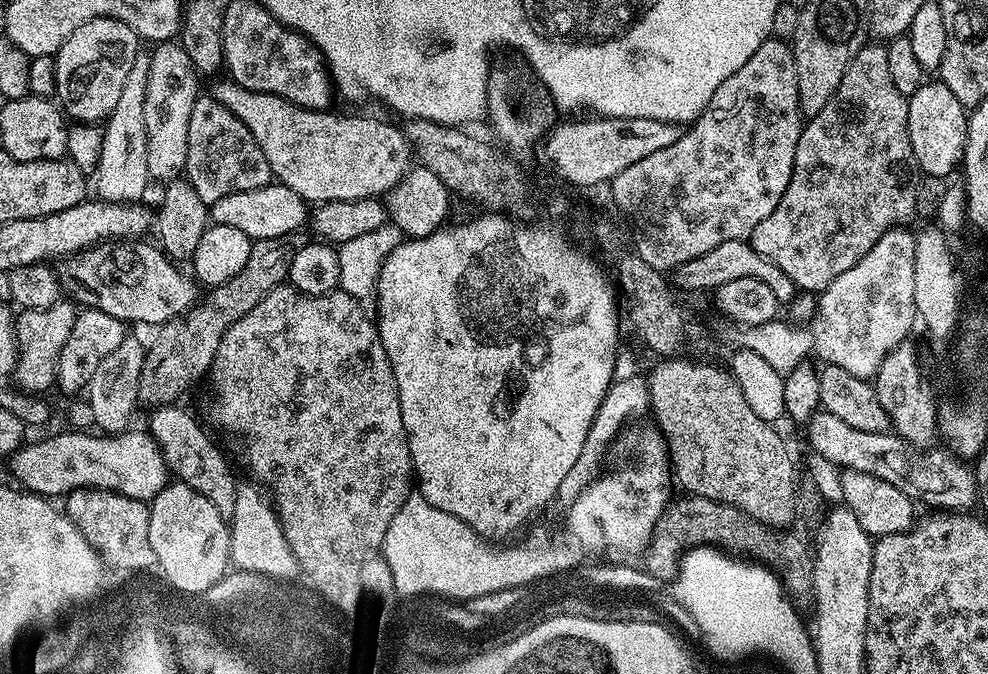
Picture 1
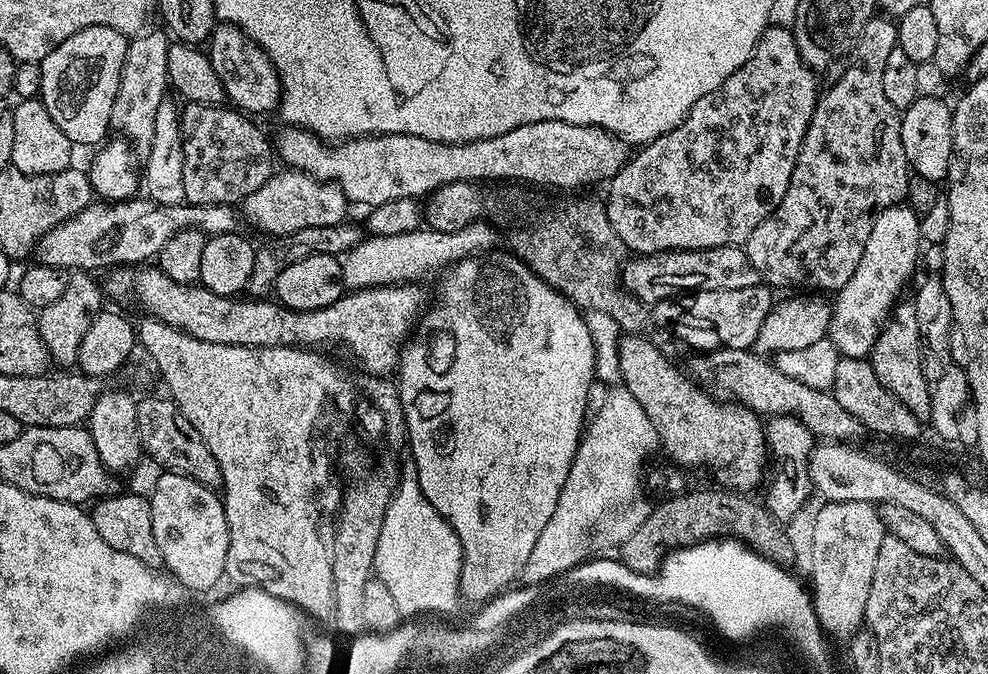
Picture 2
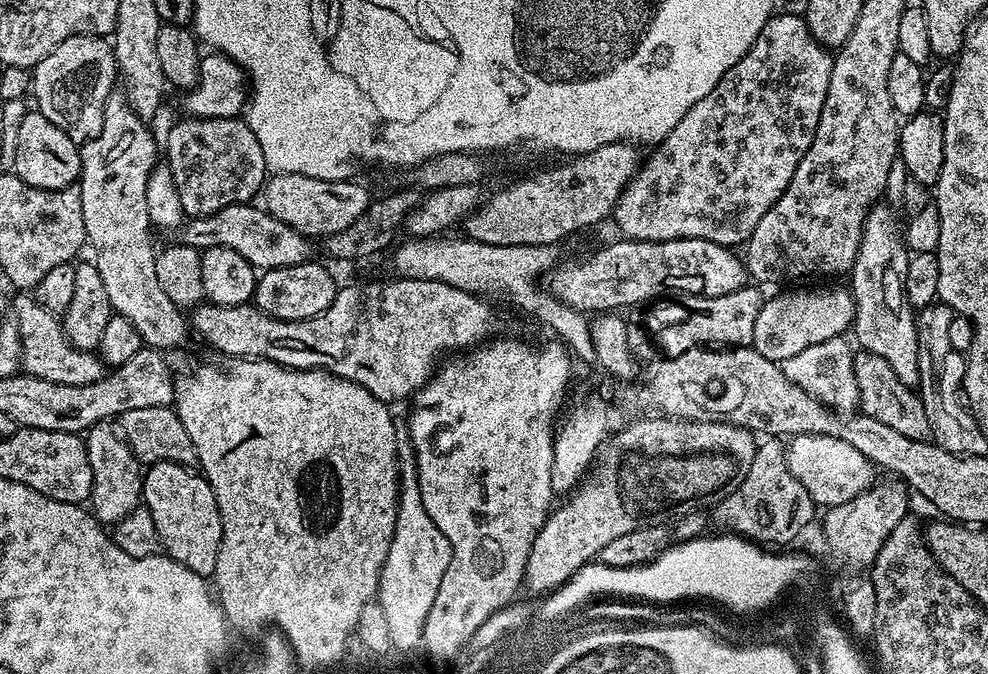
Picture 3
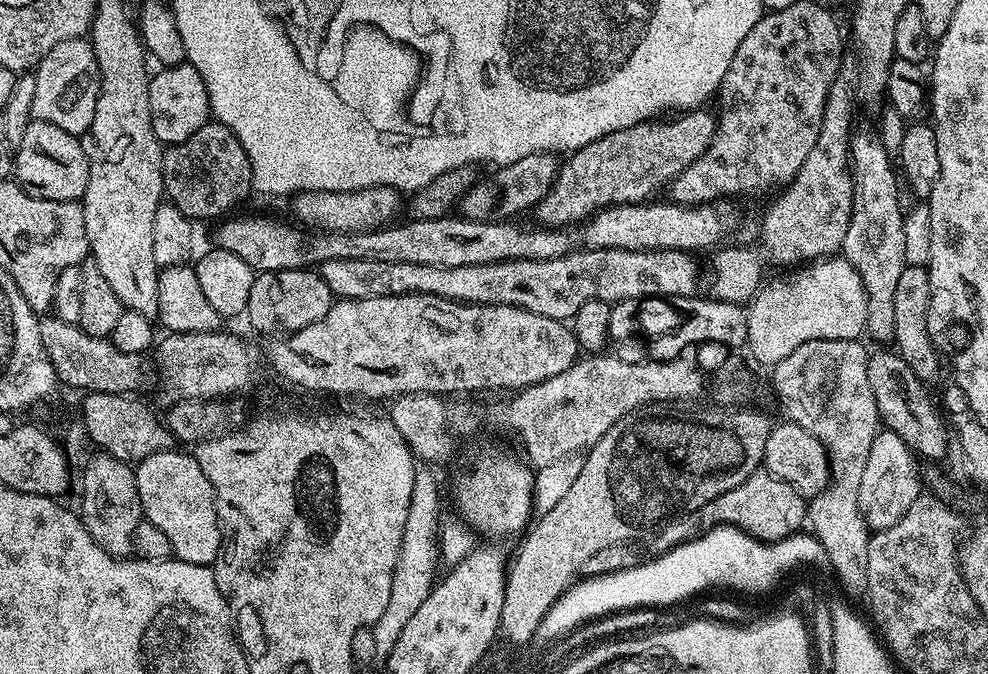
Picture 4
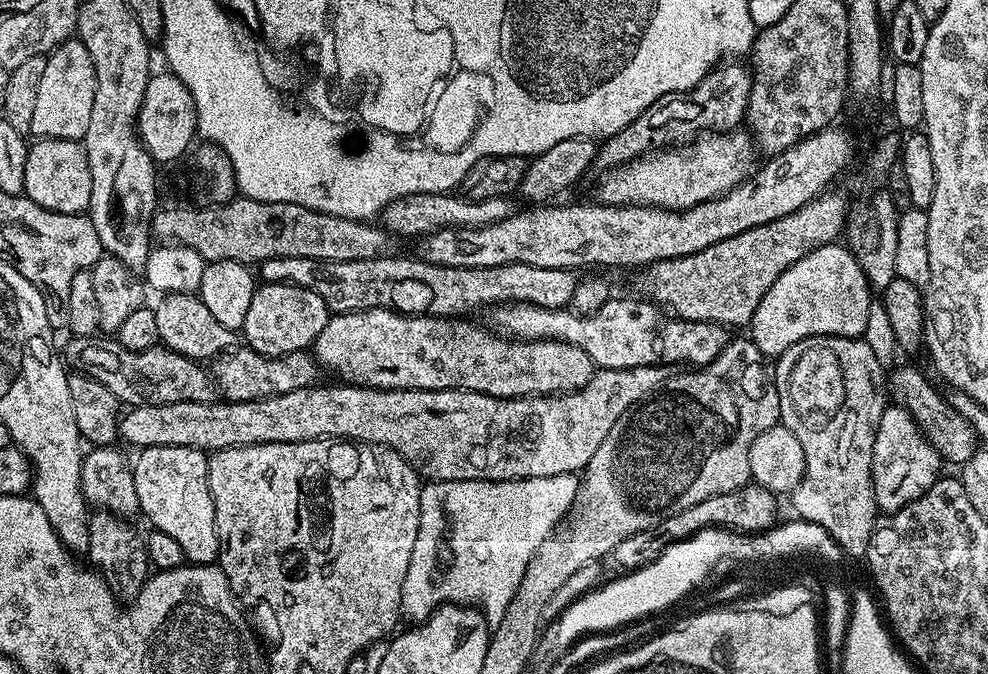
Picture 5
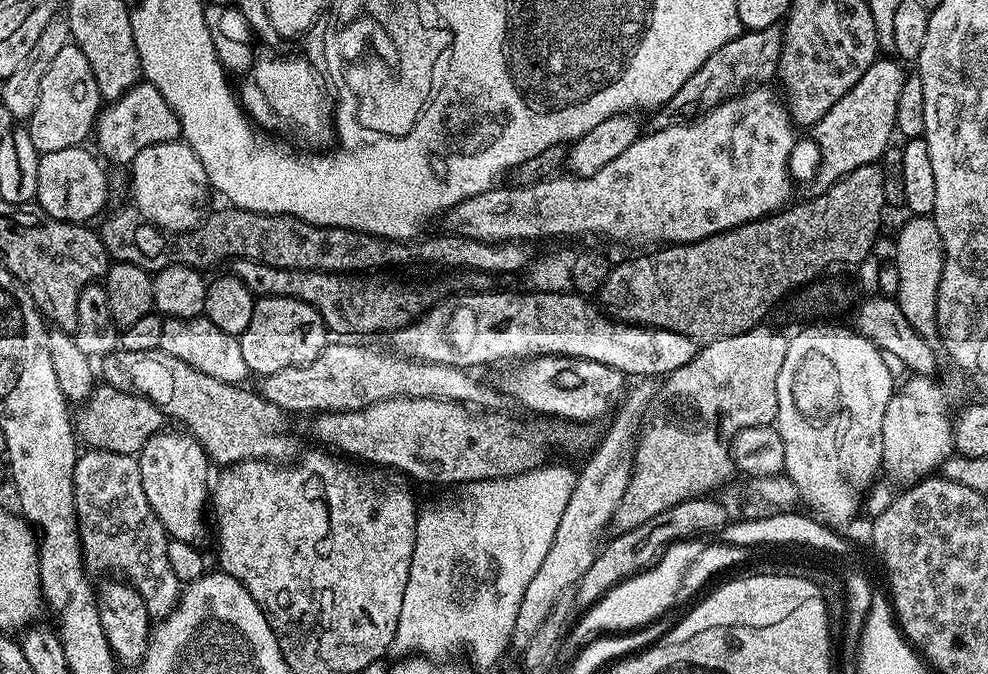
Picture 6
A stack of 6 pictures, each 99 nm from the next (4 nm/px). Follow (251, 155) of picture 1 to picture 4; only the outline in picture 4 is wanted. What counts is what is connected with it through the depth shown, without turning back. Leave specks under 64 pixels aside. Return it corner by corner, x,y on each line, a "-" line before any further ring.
215,120
203,124
186,142
169,145
165,149
163,178
167,199
193,222
212,220
215,216
227,217
231,213
228,212
231,208
238,207
248,195
253,195
254,192
252,163
249,161
242,141
225,124
219,124

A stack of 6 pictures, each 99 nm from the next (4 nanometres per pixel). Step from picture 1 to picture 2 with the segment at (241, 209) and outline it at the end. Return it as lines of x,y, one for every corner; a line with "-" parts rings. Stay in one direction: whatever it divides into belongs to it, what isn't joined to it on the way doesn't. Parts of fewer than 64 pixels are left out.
276,170
270,179
262,182
254,194
242,202
242,216
256,228
269,232
269,237
293,235
296,230
314,226
334,226
346,220
350,201
344,196
339,185
319,180
305,172

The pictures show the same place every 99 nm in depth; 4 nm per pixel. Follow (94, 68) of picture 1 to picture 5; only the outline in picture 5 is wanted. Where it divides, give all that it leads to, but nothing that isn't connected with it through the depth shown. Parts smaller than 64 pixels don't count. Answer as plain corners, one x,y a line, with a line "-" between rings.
69,38
47,53
46,70
38,85
38,103
30,122
31,135
42,140
83,141
90,127
90,109
94,107
96,71
90,50
78,38

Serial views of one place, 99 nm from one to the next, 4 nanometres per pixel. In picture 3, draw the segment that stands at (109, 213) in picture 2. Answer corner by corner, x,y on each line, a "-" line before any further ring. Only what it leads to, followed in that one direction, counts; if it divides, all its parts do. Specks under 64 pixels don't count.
252,202
235,204
226,206
226,210
218,210
218,214
191,217
179,229
179,239
201,250
226,246
226,250
242,254
242,258
246,258
246,262
250,262
257,270
309,263
313,259
313,241
298,230
286,226
286,222
278,222
278,218
274,218
263,207
256,206

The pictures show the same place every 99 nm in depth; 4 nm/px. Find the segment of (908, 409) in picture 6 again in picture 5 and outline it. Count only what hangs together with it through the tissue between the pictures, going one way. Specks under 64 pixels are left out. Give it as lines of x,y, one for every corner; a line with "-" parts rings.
899,406
885,407
878,422
874,438
874,458
872,459
872,485
877,509
884,514
894,514
902,510
912,500
917,500
930,486
941,479
942,461
934,446
924,437
915,418

